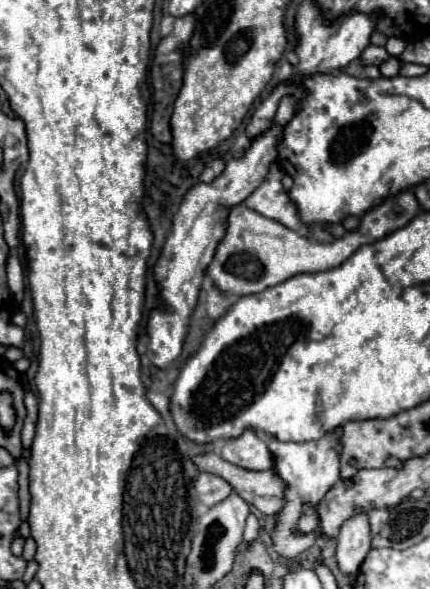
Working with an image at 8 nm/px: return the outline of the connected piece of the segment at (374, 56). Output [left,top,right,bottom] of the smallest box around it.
[362,45,390,65]

